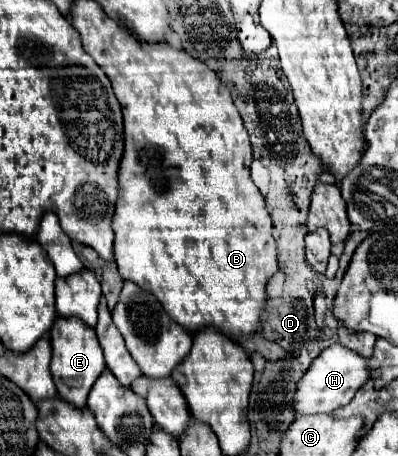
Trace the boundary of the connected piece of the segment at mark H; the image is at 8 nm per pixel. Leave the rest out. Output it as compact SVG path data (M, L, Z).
M330 345L324 349L310 365L306 375L300 379L296 397L294 397L294 409L298 415L310 415L310 413L332 413L334 409L346 405L352 401L354 393L370 379L370 359L354 353L352 349L346 349L344 345Z

